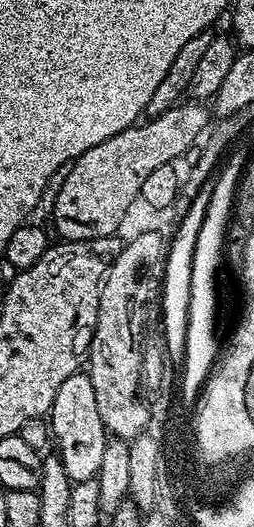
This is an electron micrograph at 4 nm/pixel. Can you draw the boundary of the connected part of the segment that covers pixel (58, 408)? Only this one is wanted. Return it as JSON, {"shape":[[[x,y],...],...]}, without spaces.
{"shape":[[[79,371],[68,375],[56,391],[56,399],[48,414],[48,424],[53,440],[58,441],[56,456],[71,482],[93,481],[102,469],[104,447],[108,440],[105,423],[101,421],[100,407],[97,405],[96,387],[89,372]]]}

